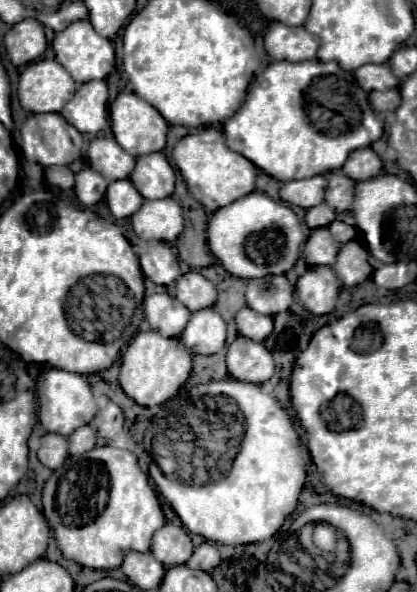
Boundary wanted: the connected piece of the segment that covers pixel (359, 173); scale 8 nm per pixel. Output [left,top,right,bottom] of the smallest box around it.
[342,147,382,181]

